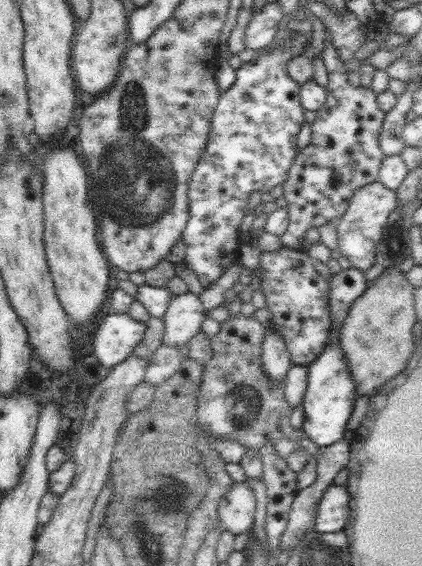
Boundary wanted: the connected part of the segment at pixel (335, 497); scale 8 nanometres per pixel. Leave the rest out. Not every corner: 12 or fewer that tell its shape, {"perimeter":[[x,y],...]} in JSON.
{"perimeter":[[346,485],[327,488],[315,530],[343,531],[351,517]]}

